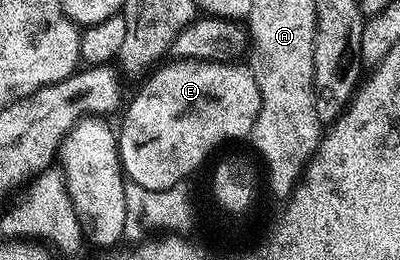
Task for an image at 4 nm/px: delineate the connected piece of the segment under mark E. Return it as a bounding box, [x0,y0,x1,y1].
[117,60,260,191]

